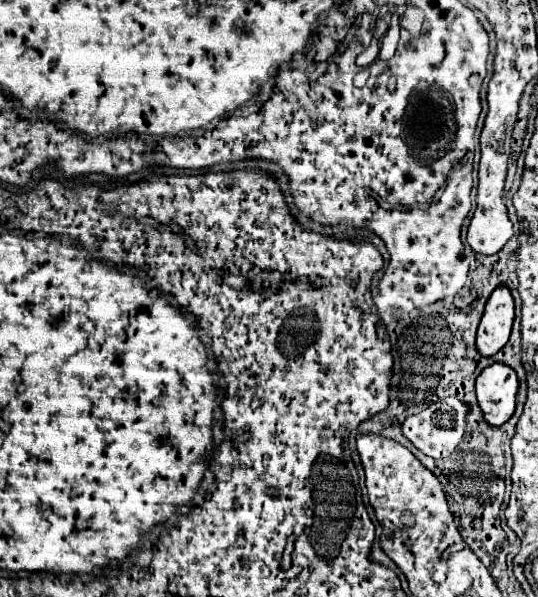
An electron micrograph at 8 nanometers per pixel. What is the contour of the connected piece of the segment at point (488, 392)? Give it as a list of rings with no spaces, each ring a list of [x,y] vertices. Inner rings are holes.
[[[493,363],[477,377],[477,401],[487,423],[499,427],[515,413],[515,397],[519,391],[517,373],[503,363]]]

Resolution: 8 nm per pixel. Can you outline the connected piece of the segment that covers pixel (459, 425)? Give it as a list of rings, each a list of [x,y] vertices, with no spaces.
[[[445,397],[437,403],[431,403],[427,409],[423,409],[417,415],[411,415],[403,421],[403,435],[425,455],[433,457],[433,459],[445,459],[449,457],[455,447],[459,445],[459,441],[465,435],[465,427],[467,427],[467,413],[469,407],[467,403],[459,401],[457,397]]]

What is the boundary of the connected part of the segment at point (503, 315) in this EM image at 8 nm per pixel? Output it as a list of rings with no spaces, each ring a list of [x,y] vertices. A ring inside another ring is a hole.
[[[499,285],[487,305],[477,331],[477,349],[481,355],[497,353],[511,335],[513,325],[513,297],[505,285]]]

